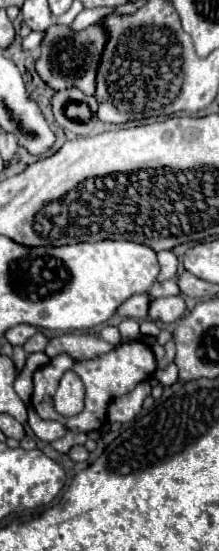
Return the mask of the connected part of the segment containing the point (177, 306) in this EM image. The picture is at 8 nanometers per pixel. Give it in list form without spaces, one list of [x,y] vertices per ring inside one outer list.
[[[176,295],[176,297],[162,297],[162,299],[152,299],[150,305],[150,319],[160,321],[160,323],[174,323],[178,321],[186,311],[186,301]]]

